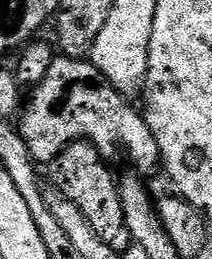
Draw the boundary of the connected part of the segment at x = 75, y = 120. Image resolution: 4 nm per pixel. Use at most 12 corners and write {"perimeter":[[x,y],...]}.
{"perimeter":[[58,55],[19,131],[38,163],[81,139],[162,159],[140,109],[96,65]]}

